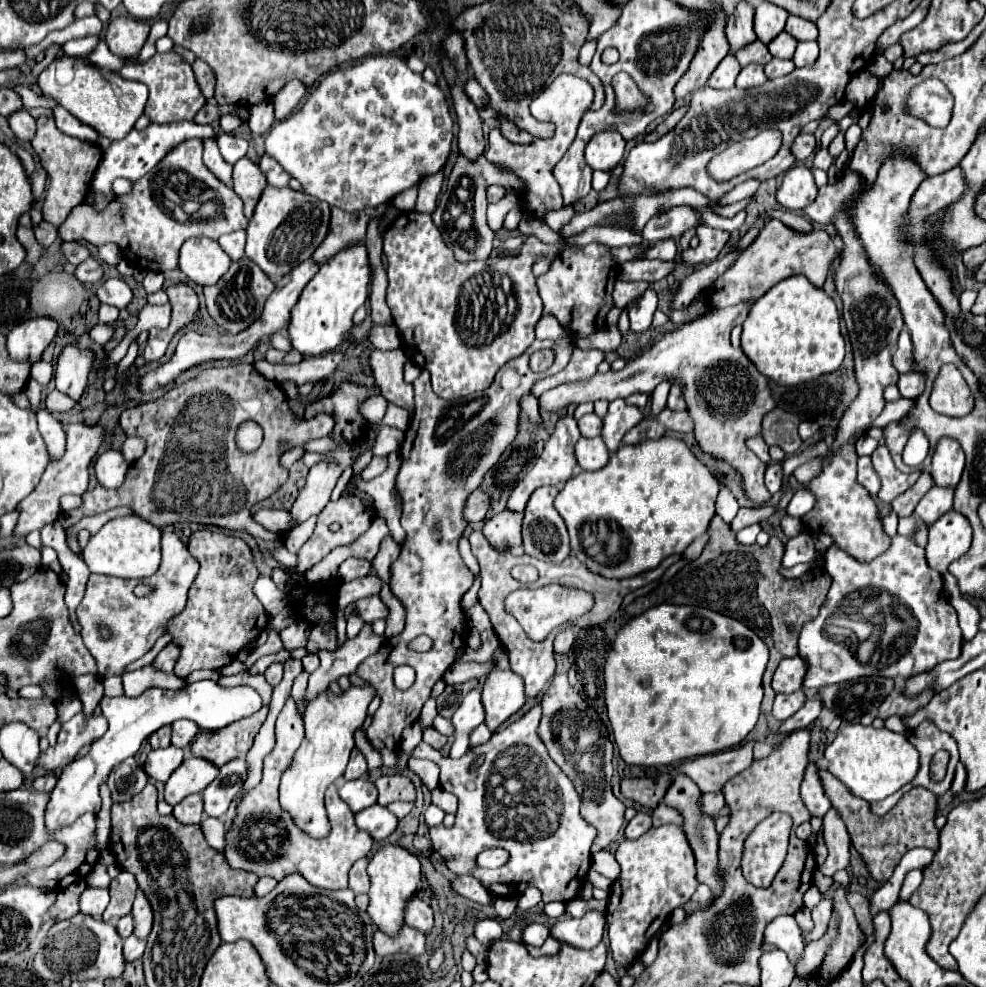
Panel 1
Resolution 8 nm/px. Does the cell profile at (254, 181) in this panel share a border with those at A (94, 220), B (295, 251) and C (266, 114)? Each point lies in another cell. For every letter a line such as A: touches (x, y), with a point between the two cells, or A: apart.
A: touches (242, 202)
B: touches (257, 202)
C: apart

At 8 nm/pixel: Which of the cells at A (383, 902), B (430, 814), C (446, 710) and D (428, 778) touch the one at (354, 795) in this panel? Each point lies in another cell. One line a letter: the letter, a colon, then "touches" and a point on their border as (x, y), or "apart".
A: apart
B: apart
C: apart
D: apart

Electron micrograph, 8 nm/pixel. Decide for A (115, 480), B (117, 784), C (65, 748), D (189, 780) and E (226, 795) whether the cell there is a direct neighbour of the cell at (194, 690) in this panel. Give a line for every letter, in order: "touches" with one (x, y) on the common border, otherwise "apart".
A: apart
B: touches (118, 763)
C: touches (105, 731)
D: apart
E: apart

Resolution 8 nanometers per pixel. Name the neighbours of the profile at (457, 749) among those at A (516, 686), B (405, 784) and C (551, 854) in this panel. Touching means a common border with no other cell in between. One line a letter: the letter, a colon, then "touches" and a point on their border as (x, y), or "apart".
A: touches (482, 704)
B: apart
C: touches (460, 756)

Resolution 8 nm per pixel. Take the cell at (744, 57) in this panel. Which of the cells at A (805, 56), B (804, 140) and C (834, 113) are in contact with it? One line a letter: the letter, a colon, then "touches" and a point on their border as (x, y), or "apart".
A: apart
B: apart
C: apart

